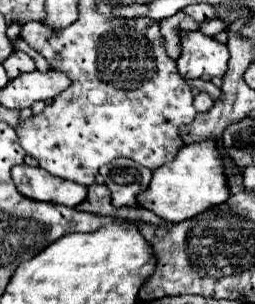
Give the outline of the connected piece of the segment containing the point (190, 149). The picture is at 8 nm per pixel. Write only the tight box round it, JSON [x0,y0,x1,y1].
[138,141,230,223]

